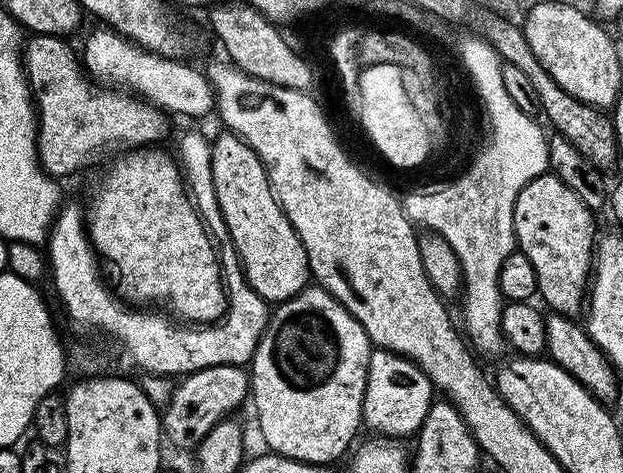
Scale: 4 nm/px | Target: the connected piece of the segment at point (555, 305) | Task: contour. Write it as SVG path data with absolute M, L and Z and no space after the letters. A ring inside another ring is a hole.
M552 175L537 177L519 191L513 208L513 236L516 248L527 259L537 272L537 292L540 300L545 300L552 312L566 315L577 315L582 312L583 302L587 297L587 286L591 281L591 270L595 256L595 236L593 237L594 214L581 202L579 195Z

